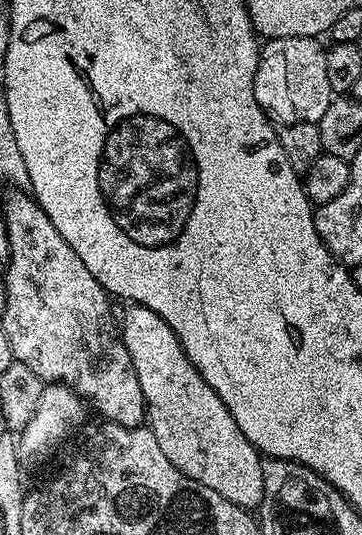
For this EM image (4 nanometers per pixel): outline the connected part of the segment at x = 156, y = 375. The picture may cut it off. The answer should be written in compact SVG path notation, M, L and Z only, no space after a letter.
M133 304L125 308L120 314L122 343L128 348L128 356L132 356L132 368L136 368L140 392L146 401L146 422L156 436L156 444L160 444L160 452L184 476L204 484L204 488L212 488L224 500L232 500L232 504L249 511L261 506L263 455L236 428L232 412L196 372L180 340L162 317L152 308Z

